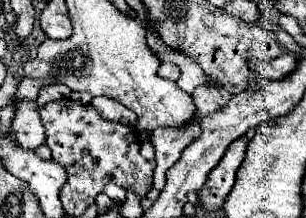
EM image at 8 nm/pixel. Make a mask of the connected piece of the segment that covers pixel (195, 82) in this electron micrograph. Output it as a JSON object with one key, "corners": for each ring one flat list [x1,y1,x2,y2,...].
{"corners":[[165,51,165,53,155,53,155,57,159,61,169,61,169,63,175,63,179,69,181,69,181,77,177,81,177,85,191,93,195,91,195,87,199,85,205,85,205,73,201,73,199,65,193,65,193,61,189,61,187,57,183,57,183,53,173,53,173,51]]}

